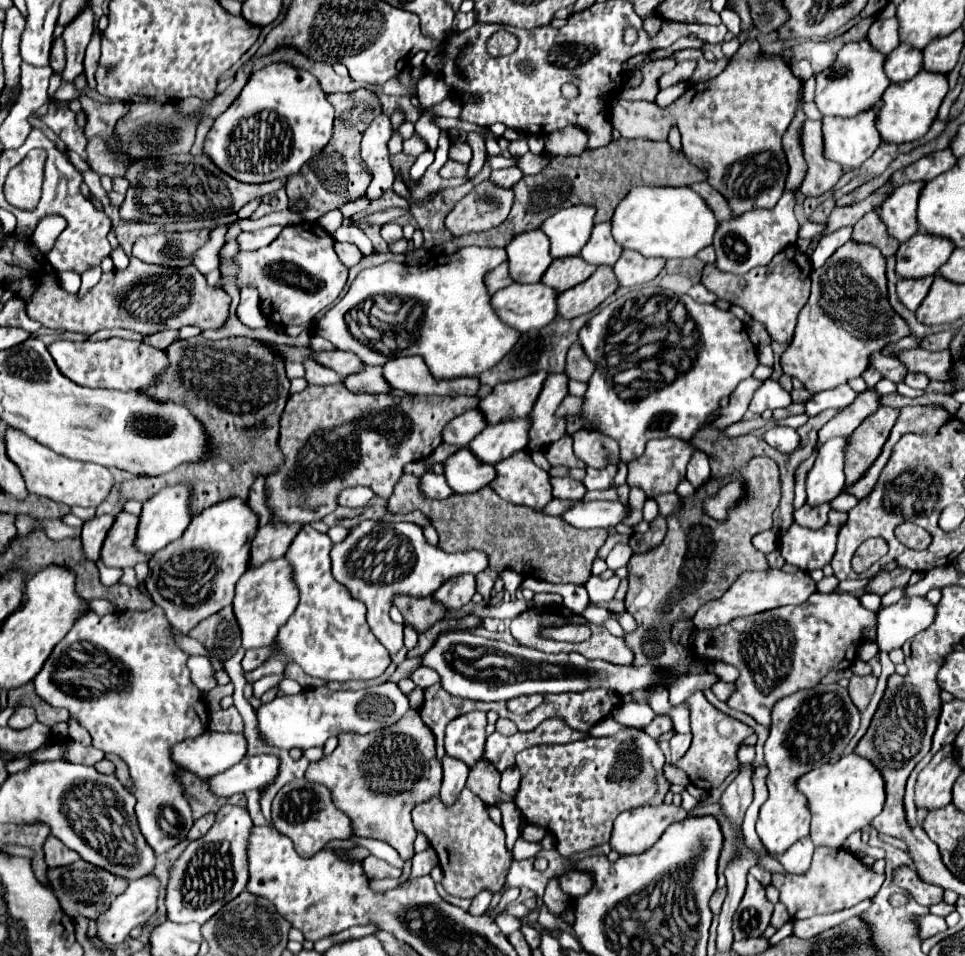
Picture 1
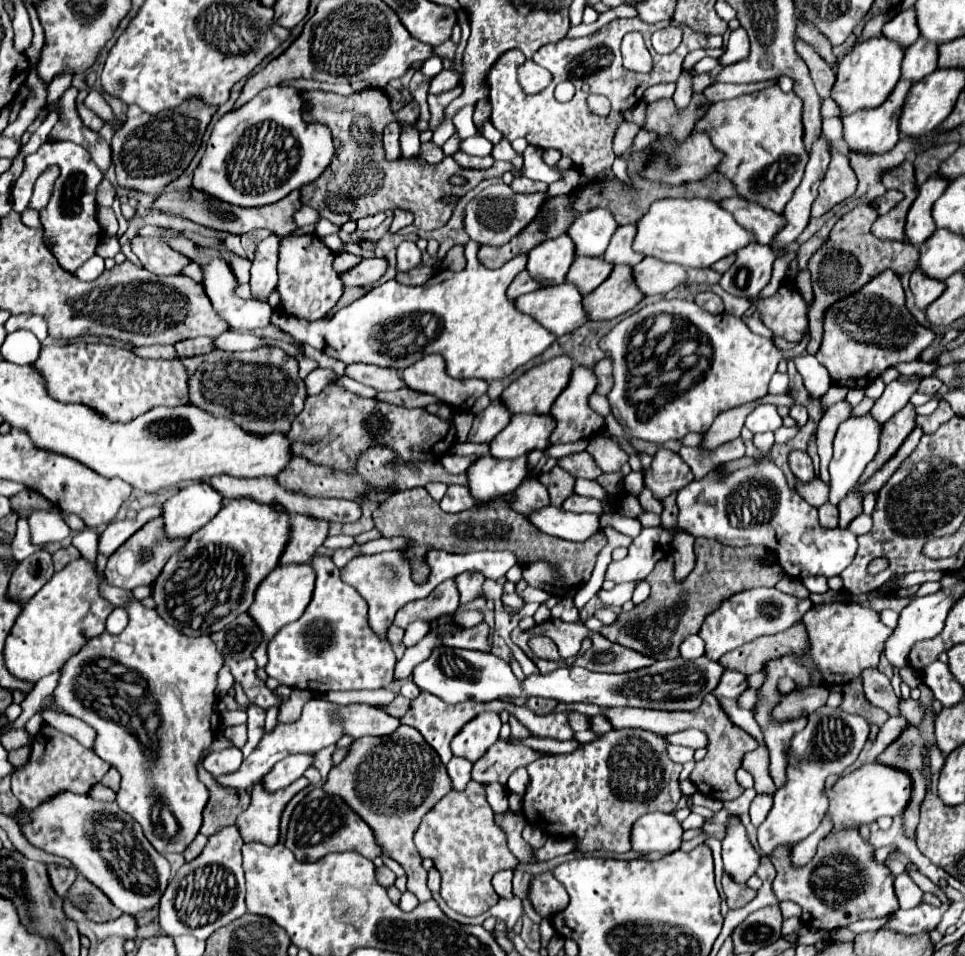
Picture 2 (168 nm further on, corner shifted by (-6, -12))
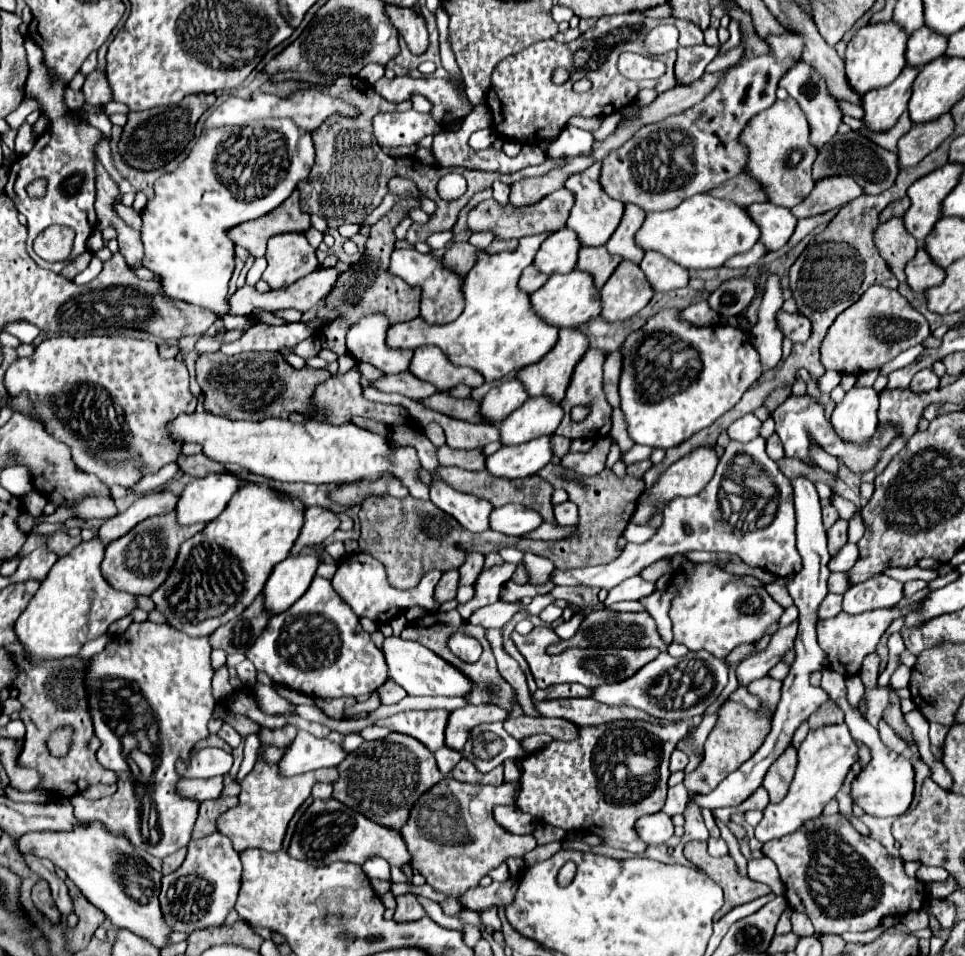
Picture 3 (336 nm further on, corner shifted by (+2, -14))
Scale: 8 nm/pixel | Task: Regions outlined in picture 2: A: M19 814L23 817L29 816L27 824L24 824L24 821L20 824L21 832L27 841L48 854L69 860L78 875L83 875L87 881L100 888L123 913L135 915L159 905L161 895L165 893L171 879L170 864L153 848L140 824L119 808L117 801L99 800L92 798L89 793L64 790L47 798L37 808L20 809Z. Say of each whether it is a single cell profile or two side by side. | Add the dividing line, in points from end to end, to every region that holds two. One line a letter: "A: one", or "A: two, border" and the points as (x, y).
A: one

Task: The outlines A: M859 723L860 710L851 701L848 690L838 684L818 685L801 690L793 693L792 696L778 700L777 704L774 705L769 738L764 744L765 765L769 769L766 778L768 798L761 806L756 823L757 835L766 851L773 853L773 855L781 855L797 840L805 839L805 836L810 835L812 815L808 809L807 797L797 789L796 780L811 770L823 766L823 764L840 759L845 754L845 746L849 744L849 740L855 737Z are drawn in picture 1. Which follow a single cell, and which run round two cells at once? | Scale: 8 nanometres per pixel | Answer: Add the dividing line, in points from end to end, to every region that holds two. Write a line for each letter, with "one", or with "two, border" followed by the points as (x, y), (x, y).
A: one

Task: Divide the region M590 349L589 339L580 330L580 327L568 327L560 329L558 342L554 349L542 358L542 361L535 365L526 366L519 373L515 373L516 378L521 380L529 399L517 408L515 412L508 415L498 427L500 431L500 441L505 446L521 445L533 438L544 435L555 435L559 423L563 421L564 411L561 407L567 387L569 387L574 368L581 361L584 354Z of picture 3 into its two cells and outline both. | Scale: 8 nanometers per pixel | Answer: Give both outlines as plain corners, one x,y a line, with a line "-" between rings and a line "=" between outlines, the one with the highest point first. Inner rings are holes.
568,327
560,329
558,334
558,342
555,343
554,349
542,358
542,361
535,365
526,366
526,369
521,369
519,373
515,373
516,378
521,380
525,386
528,396
536,398
537,396
549,396
555,402
561,403
567,387
569,387
574,368
581,361
584,354
590,349
589,339
586,334
580,330
580,327
=
549,396
529,397
498,425
500,441
505,446
512,446
524,444
539,436
555,435
563,415
561,404

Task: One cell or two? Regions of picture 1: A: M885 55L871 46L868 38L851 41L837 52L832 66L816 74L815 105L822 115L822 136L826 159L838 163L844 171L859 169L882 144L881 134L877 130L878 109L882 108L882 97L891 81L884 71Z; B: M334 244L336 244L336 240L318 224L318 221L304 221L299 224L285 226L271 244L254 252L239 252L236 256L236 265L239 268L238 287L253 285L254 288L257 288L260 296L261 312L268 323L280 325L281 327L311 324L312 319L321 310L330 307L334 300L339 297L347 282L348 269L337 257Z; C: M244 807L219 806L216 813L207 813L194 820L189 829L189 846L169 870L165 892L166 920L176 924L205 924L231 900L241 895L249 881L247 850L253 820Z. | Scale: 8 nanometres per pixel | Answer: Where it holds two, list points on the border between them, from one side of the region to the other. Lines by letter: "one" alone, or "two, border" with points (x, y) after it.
A: two, border (880, 102), (854, 115), (824, 115), (822, 117)
B: one
C: two, border (216, 813), (213, 823), (208, 830), (191, 841)

